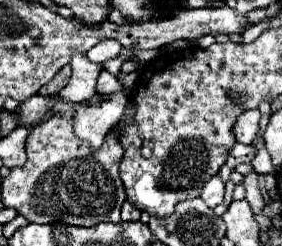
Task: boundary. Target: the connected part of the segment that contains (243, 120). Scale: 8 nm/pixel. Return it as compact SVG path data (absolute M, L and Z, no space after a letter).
M248 109L242 111L234 123L234 135L238 143L250 145L252 139L258 133L258 121L260 121L260 111L258 109Z

